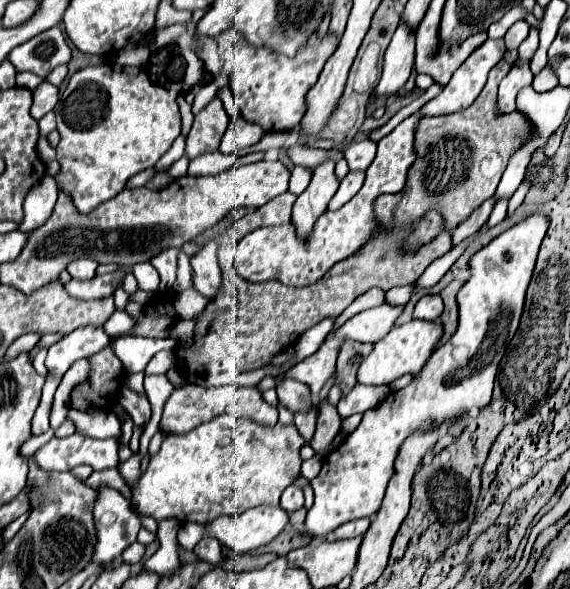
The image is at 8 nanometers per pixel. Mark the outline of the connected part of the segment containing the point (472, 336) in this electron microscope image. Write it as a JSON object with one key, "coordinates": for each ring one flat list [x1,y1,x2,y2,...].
{"coordinates":[[533,213,497,235,489,245,469,259,471,275,457,293,457,331,427,359,425,367,413,375,413,381,407,387,389,393,387,385,357,385,353,391,341,397,337,403,339,417,345,419,353,413,363,413,363,421,351,433,351,441,347,435,339,449,327,455,319,475,311,481,315,503,307,513,305,527,315,541,323,539,327,533,335,531,347,521,377,513,387,483,393,475,397,447,401,447,401,443,415,429,429,429,441,425,445,419,457,419,471,407,489,405,499,361,505,355,509,339,513,339,519,327,525,291,531,281,537,251,547,227,549,217,545,213]]}

